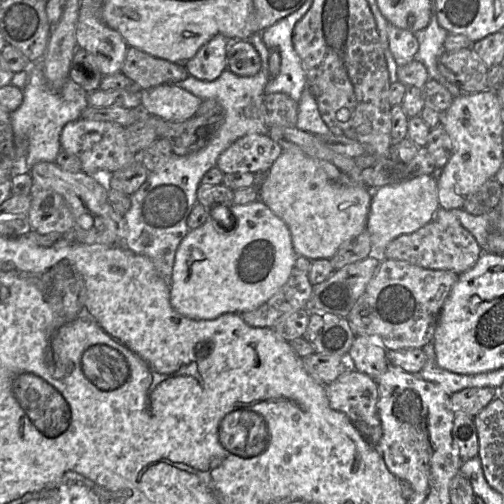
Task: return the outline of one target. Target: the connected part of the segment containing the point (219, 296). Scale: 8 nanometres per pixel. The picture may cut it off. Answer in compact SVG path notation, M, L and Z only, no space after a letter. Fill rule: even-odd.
M257 199L256 201L249 204L233 204L228 207L228 209L230 215L227 215L228 224L226 227L221 227L220 224L214 219L213 215L207 215L206 221L201 226L188 231L176 250L170 279L170 304L176 312L187 318L195 320L211 320L225 313L243 314L253 311L266 303L274 294L279 291L279 289L288 280L295 264L297 254L295 253L292 246L289 228L262 201Z

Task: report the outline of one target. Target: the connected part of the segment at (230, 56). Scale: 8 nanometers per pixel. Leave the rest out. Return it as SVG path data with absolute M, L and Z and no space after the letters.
M233 40L227 49L227 69L239 76L254 76L261 69L261 58L248 40Z

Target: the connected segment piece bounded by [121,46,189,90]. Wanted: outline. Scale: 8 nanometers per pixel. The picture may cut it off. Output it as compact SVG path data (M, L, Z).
M131 46L127 49L121 73L136 82L141 90L164 83L176 84L189 76L185 63L160 59Z

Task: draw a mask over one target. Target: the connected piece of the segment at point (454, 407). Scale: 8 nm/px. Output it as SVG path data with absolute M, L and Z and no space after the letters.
M489 387L465 388L449 396L449 409L455 414L474 417L497 396L497 390Z

